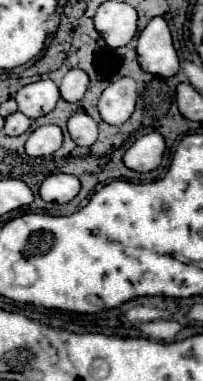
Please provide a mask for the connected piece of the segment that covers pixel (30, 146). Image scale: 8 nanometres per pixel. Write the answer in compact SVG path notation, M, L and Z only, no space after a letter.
M43 125L35 129L25 141L25 153L31 157L43 157L55 153L63 143L63 133L57 125Z

